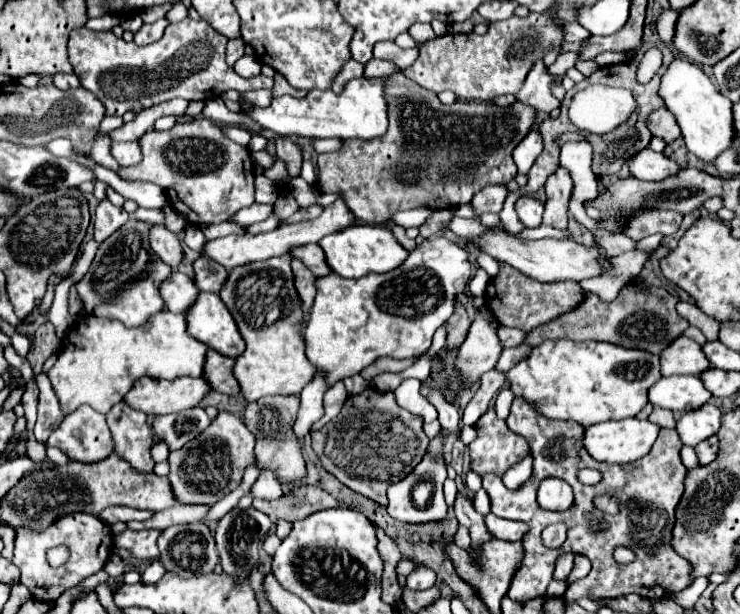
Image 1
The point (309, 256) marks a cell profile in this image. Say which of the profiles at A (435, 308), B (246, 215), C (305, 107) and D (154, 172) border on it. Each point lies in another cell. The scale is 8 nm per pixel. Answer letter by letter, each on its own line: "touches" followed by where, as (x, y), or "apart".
A: touches (323, 275)
B: apart
C: apart
D: apart

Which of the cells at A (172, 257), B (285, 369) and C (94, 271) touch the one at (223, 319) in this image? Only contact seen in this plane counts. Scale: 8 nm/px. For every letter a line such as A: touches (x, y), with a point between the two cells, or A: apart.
A: apart
B: touches (234, 322)
C: apart

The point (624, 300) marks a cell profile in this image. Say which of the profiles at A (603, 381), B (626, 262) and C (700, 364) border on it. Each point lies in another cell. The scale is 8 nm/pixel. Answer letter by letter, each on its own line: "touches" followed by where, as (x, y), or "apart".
A: touches (597, 341)
B: touches (603, 300)
C: touches (670, 341)

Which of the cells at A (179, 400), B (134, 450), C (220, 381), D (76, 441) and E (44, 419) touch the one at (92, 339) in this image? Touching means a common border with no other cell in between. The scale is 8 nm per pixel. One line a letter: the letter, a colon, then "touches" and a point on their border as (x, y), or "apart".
A: touches (161, 378)
B: touches (113, 406)
C: touches (203, 362)
D: touches (89, 405)
E: touches (55, 395)

